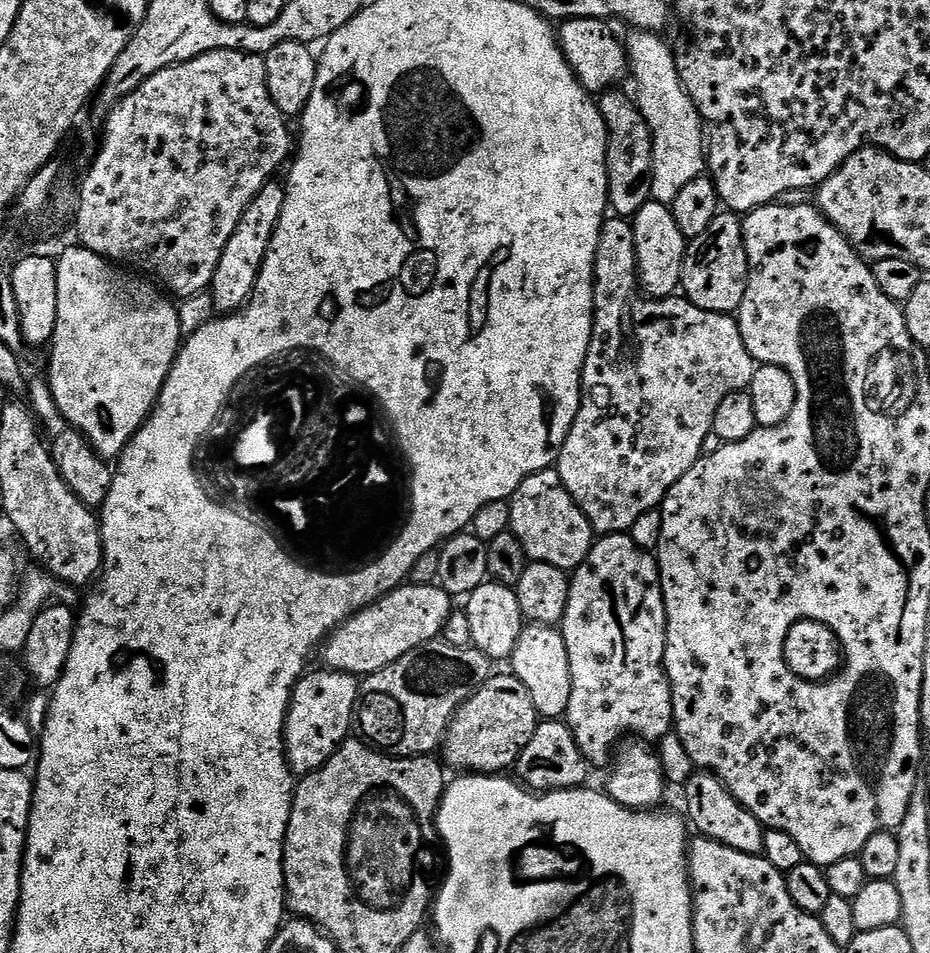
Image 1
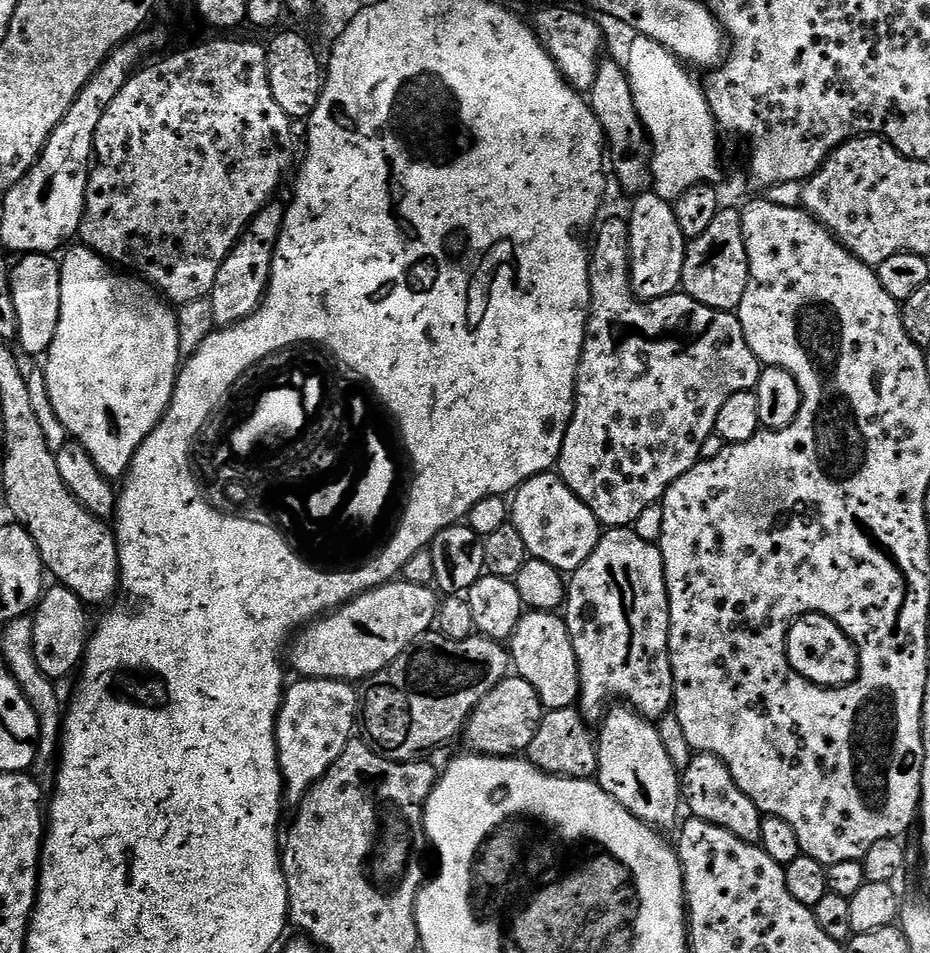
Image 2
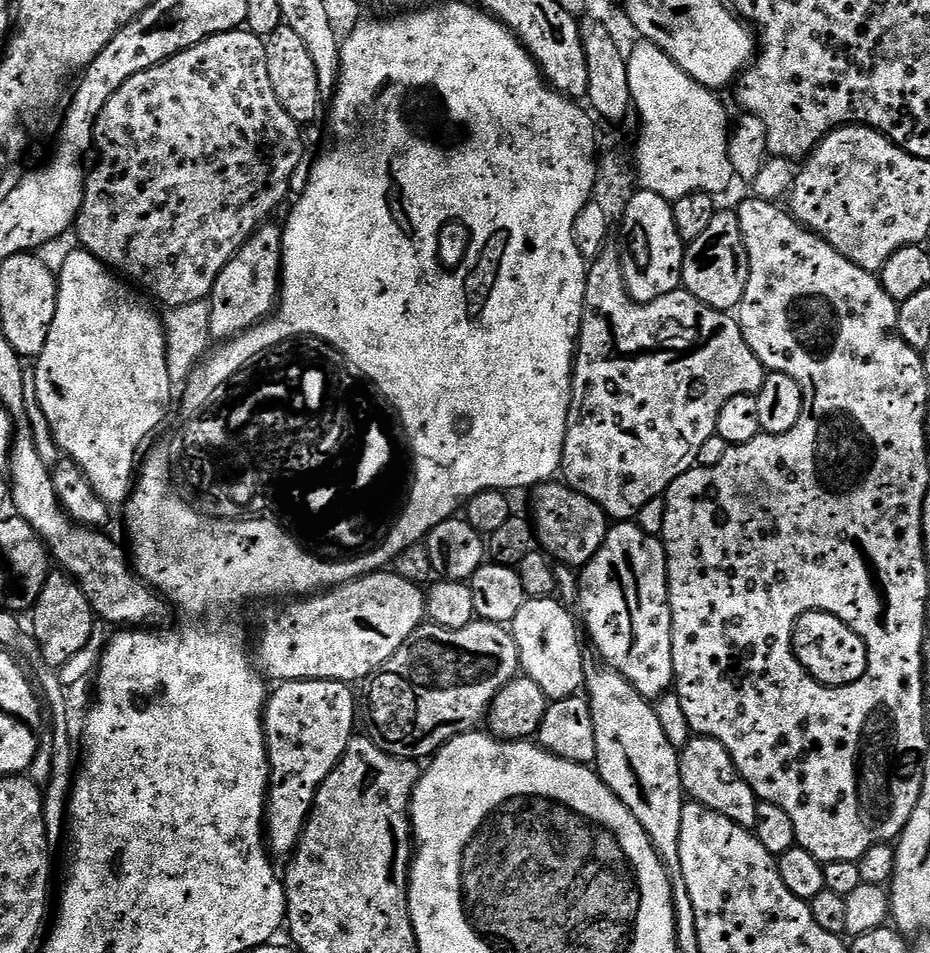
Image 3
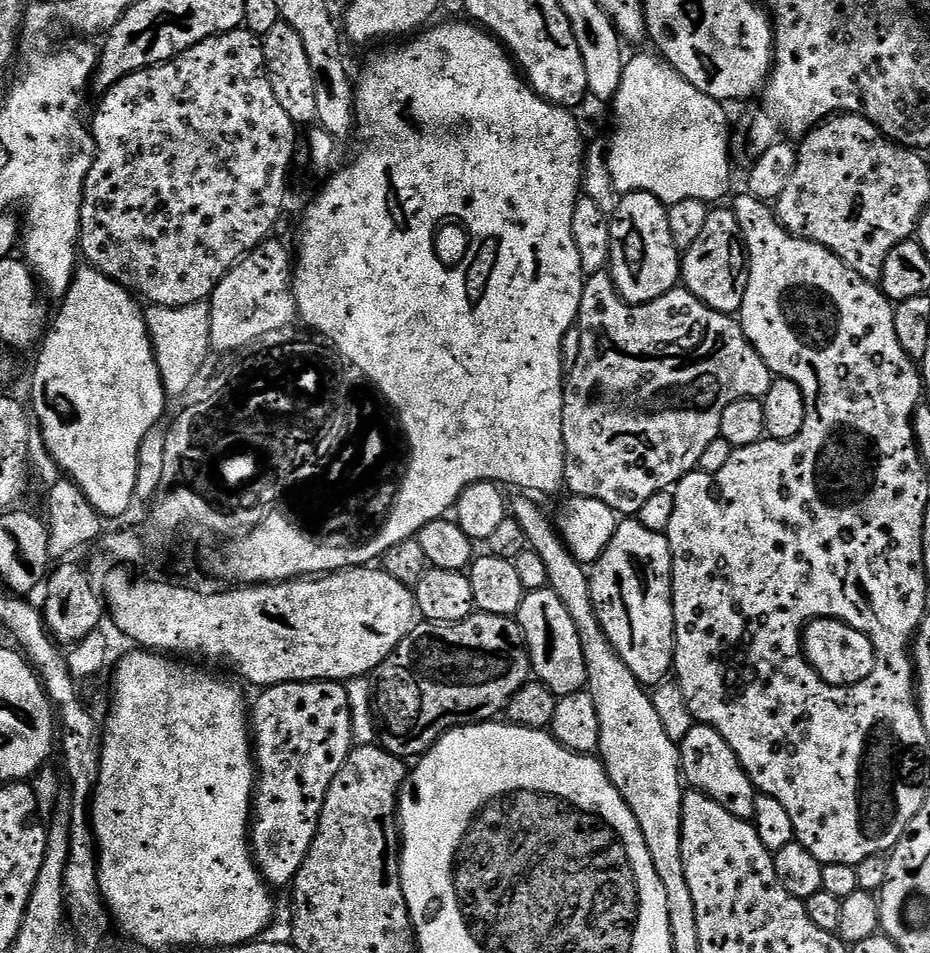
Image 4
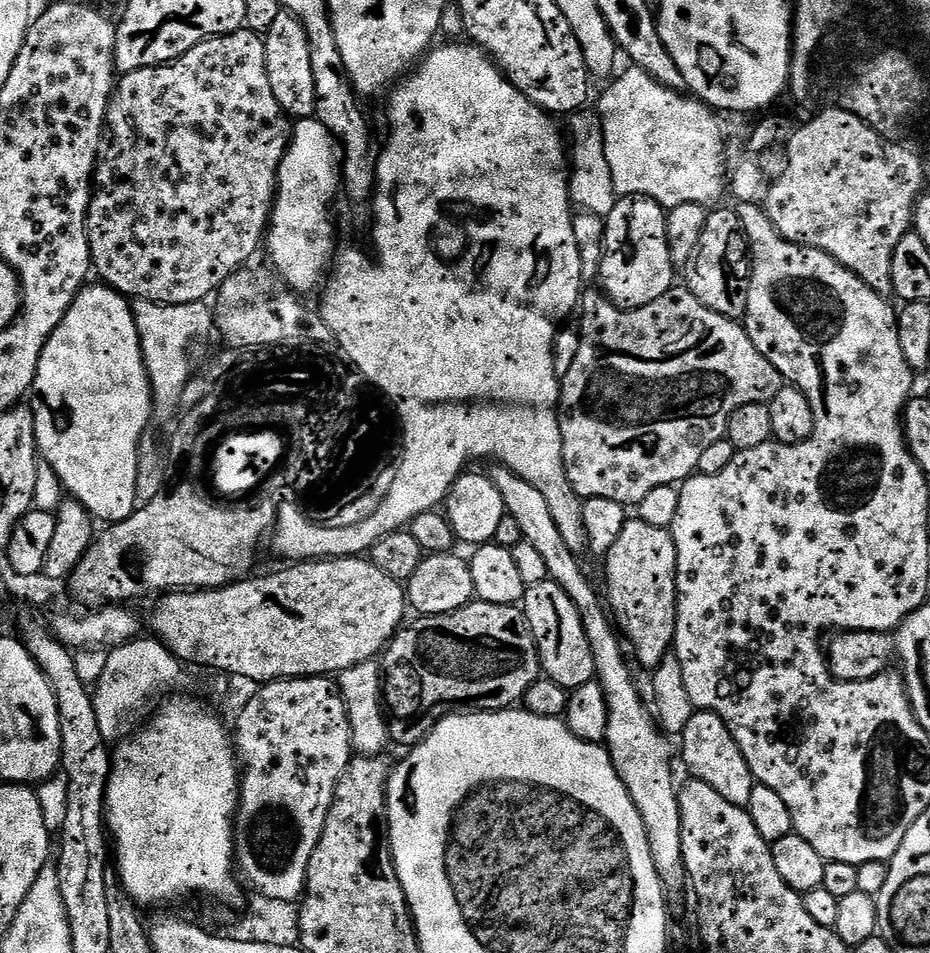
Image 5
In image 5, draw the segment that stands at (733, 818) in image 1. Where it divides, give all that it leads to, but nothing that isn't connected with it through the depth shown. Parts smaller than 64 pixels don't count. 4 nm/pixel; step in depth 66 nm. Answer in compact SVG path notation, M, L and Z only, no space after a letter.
M696 710L684 732L679 735L678 743L679 759L680 756L684 759L684 768L691 779L706 782L706 786L718 790L718 794L722 794L726 802L734 802L734 806L748 807L750 794L754 794L757 783L750 766L746 766L746 758L738 742L734 742L734 734L730 734L726 722L718 718L718 714Z

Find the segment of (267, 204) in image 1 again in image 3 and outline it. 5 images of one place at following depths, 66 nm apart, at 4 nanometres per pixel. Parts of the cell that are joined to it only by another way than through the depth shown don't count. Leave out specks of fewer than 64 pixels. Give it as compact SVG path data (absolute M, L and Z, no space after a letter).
M265 222L253 232L241 248L226 262L222 274L212 287L210 303L210 334L213 341L223 342L237 336L239 332L244 332L247 328L252 328L256 324L263 323L268 316L273 313L274 307L278 302L280 295L280 267L282 266L282 254L284 253L284 230L279 223Z

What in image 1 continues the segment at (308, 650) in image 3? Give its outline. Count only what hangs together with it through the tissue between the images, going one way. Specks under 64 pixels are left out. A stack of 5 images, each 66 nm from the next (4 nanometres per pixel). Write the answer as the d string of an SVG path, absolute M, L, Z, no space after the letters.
M405 583L373 604L367 604L361 612L355 612L345 624L341 624L322 645L322 656L333 672L349 672L352 676L363 678L382 670L402 654L410 654L423 644L429 644L443 633L446 618L454 611L453 597L443 588L431 584L418 586Z

